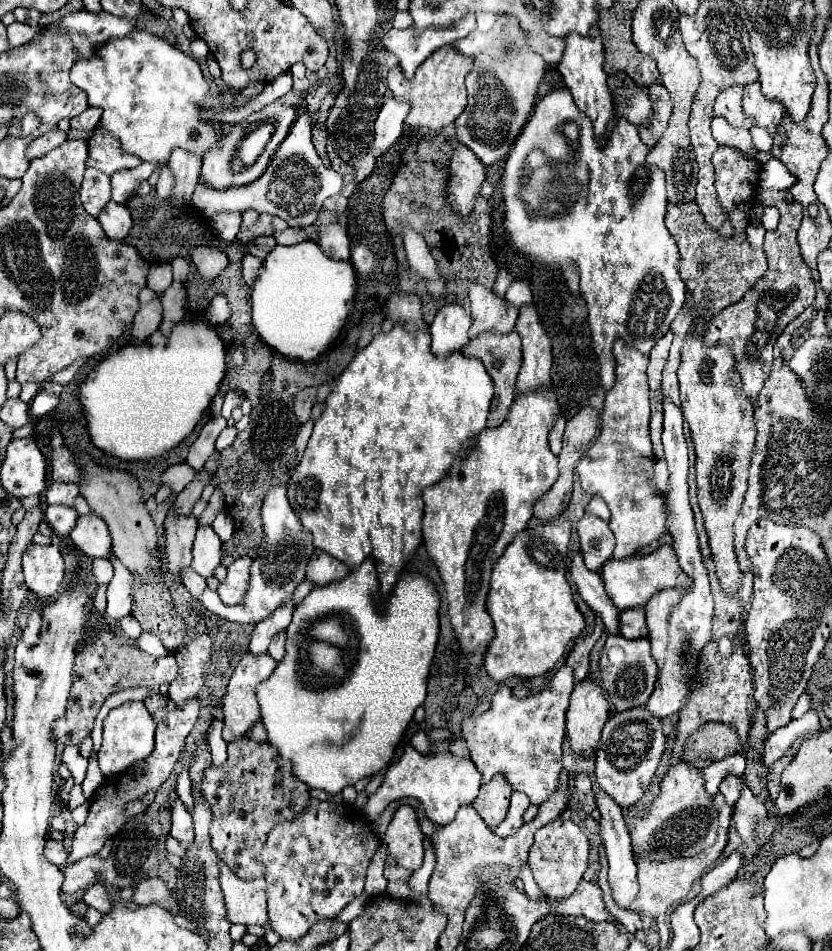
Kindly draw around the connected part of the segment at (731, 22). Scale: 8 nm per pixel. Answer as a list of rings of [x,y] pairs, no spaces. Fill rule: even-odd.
[[[701,1],[697,15],[693,15],[693,17],[683,15],[679,19],[679,23],[681,23],[683,43],[689,51],[689,55],[693,55],[697,59],[697,65],[701,71],[701,87],[695,95],[693,111],[691,111],[691,119],[689,119],[691,147],[693,147],[695,161],[699,168],[697,187],[695,187],[697,189],[695,203],[699,206],[703,217],[707,219],[709,227],[715,227],[723,239],[731,239],[733,225],[731,225],[727,213],[719,207],[719,201],[715,199],[715,175],[713,164],[711,164],[711,155],[717,151],[719,143],[711,135],[713,105],[715,105],[715,97],[723,89],[727,89],[731,85],[741,85],[741,83],[745,83],[745,85],[753,83],[759,73],[757,73],[757,69],[753,65],[753,57],[749,53],[749,37],[747,37],[745,25],[739,19],[737,7],[731,1]],[[743,67],[747,67],[747,69],[743,69]]]

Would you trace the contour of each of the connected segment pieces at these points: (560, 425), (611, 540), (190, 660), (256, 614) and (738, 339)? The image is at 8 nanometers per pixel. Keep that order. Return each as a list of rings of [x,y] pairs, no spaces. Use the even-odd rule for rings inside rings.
[[[559,415],[553,429],[549,431],[549,447],[551,447],[551,453],[557,455],[561,451],[561,437],[563,437],[563,429],[565,429],[565,419]]]
[[[587,513],[577,525],[577,533],[581,539],[581,553],[587,569],[599,571],[603,563],[611,559],[615,549],[615,537],[609,529],[609,523]]]
[[[201,635],[189,641],[175,653],[175,659],[179,663],[179,675],[169,685],[169,699],[175,705],[183,705],[189,699],[195,699],[205,683],[211,665],[211,639]]]
[[[271,487],[267,491],[261,515],[263,515],[263,525],[265,525],[265,537],[263,537],[263,543],[259,549],[259,557],[251,565],[251,585],[245,595],[245,601],[235,607],[223,605],[219,601],[217,593],[211,591],[209,587],[201,593],[201,599],[199,599],[205,605],[205,609],[209,609],[211,613],[215,613],[227,621],[241,623],[241,625],[259,623],[259,621],[267,619],[277,607],[281,607],[283,603],[289,601],[295,587],[305,579],[307,559],[311,557],[311,553],[315,549],[311,533],[307,533],[301,527],[299,517],[295,515],[295,511],[291,509],[291,505],[287,501],[285,487]]]
[[[779,199],[775,207],[781,213],[779,225],[771,231],[771,241],[765,241],[765,255],[767,255],[767,271],[765,275],[743,295],[741,301],[735,305],[727,305],[721,313],[713,315],[705,329],[705,345],[727,345],[733,349],[735,369],[741,375],[743,393],[755,401],[761,393],[767,375],[771,373],[773,365],[773,345],[777,337],[783,333],[785,325],[799,317],[805,307],[813,305],[815,299],[815,283],[811,279],[811,267],[803,261],[799,243],[797,243],[797,227],[801,225],[803,207],[795,201],[787,203]]]

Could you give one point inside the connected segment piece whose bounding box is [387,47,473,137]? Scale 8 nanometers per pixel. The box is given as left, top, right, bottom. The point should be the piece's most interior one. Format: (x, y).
(437, 95)

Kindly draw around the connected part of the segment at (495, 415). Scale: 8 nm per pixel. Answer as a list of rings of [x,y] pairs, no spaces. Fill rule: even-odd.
[[[513,331],[509,335],[501,335],[501,333],[481,333],[479,337],[471,339],[465,349],[463,349],[463,355],[467,357],[479,357],[487,369],[487,373],[491,375],[493,383],[495,383],[495,397],[493,397],[493,405],[491,405],[491,413],[489,413],[489,419],[487,419],[487,427],[493,429],[493,427],[499,427],[507,413],[509,413],[509,407],[515,399],[515,379],[517,379],[517,373],[519,373],[519,367],[521,367],[521,337]]]

